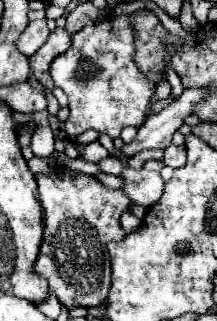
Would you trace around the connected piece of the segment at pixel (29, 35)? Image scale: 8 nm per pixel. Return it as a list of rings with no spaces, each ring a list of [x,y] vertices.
[[[34,21],[34,23],[28,23],[28,27],[24,29],[24,33],[20,35],[20,39],[16,41],[16,49],[20,49],[24,55],[34,55],[48,39],[50,31],[46,27],[46,21]]]

